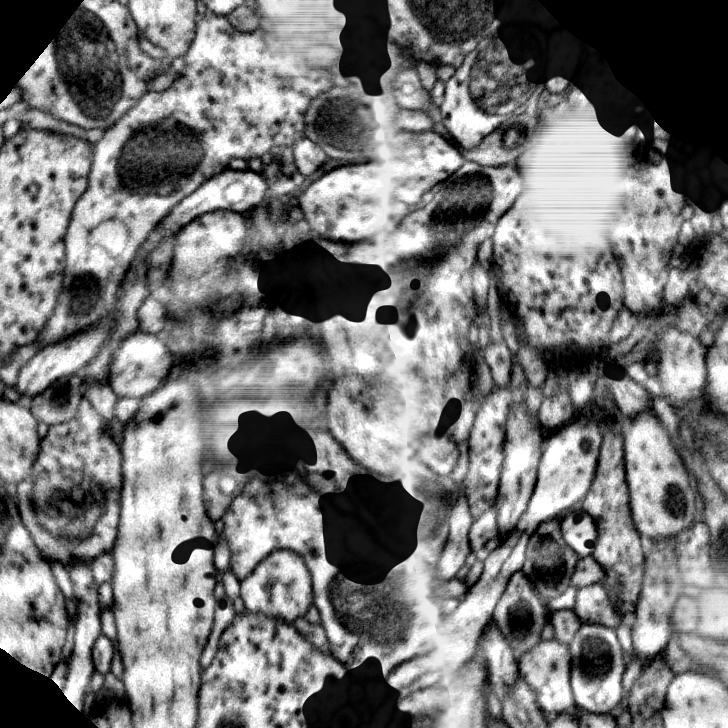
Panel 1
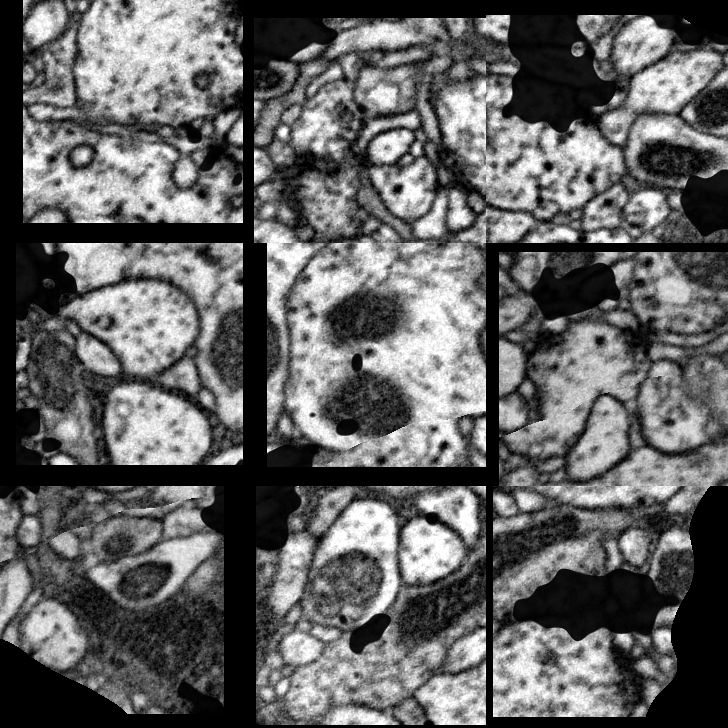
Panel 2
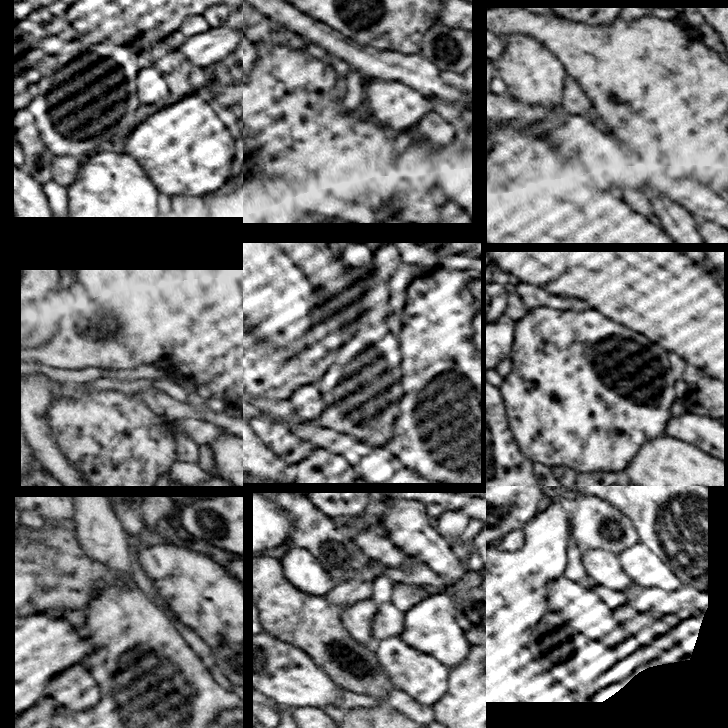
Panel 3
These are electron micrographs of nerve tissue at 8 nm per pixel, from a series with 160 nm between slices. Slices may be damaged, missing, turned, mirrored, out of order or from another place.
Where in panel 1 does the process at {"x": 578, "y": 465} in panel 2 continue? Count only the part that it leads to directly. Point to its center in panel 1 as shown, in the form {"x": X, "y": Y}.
{"x": 546, "y": 669}

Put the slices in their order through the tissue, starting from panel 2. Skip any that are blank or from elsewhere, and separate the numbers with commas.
2, 3, 1

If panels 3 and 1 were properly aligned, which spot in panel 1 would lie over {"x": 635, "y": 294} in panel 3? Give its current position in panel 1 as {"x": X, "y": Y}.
{"x": 170, "y": 698}

